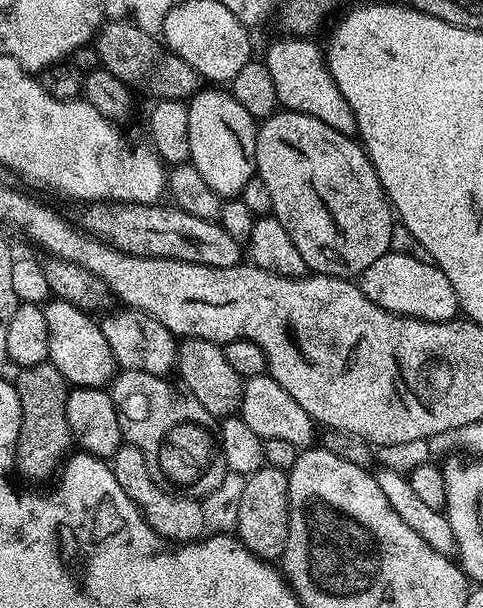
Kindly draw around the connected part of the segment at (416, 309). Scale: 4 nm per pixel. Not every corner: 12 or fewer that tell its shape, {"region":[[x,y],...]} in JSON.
{"region":[[389,251],[357,284],[385,311],[454,321],[451,284],[422,256]]}

